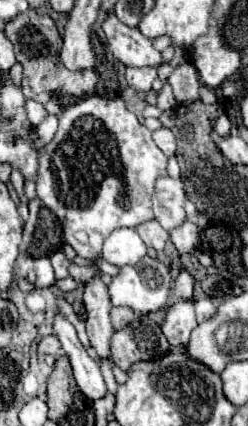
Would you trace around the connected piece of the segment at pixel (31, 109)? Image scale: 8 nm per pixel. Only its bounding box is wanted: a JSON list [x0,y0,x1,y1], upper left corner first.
[24,99,46,127]

